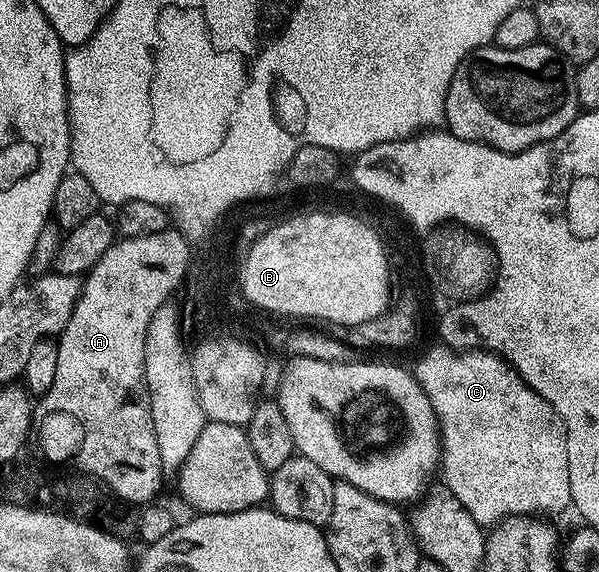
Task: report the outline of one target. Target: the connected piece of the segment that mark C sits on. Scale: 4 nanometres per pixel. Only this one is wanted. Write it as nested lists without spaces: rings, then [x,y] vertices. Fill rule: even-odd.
[[[436,344],[432,350],[427,350],[419,358],[419,363],[413,366],[415,379],[421,384],[423,391],[429,396],[435,414],[439,418],[441,433],[441,474],[443,482],[451,497],[461,501],[462,506],[484,528],[491,528],[516,517],[547,516],[547,506],[555,506],[559,514],[571,506],[569,492],[569,448],[567,433],[557,412],[531,386],[523,381],[523,377],[513,369],[503,357],[485,350],[477,349],[470,352],[460,352],[450,346]]]

